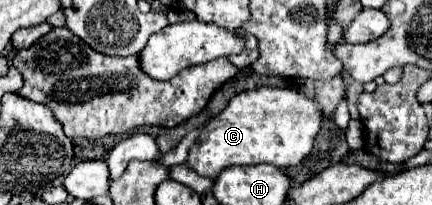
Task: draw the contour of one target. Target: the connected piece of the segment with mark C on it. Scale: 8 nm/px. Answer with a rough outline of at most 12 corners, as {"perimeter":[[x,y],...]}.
{"perimeter":[[294,88],[234,96],[186,164],[300,164],[324,110]]}

